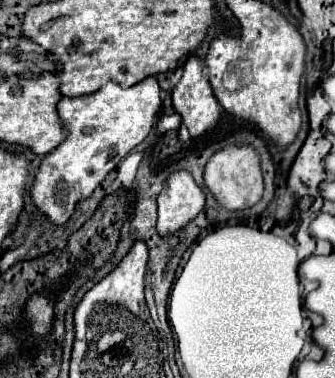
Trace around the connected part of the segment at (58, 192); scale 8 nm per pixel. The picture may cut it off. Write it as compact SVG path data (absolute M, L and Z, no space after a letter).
M145 77L131 87L121 87L115 85L115 81L109 81L91 95L63 97L57 107L69 137L43 159L31 197L49 221L63 225L73 215L75 205L89 197L107 173L149 135L163 107L163 99L157 77Z

